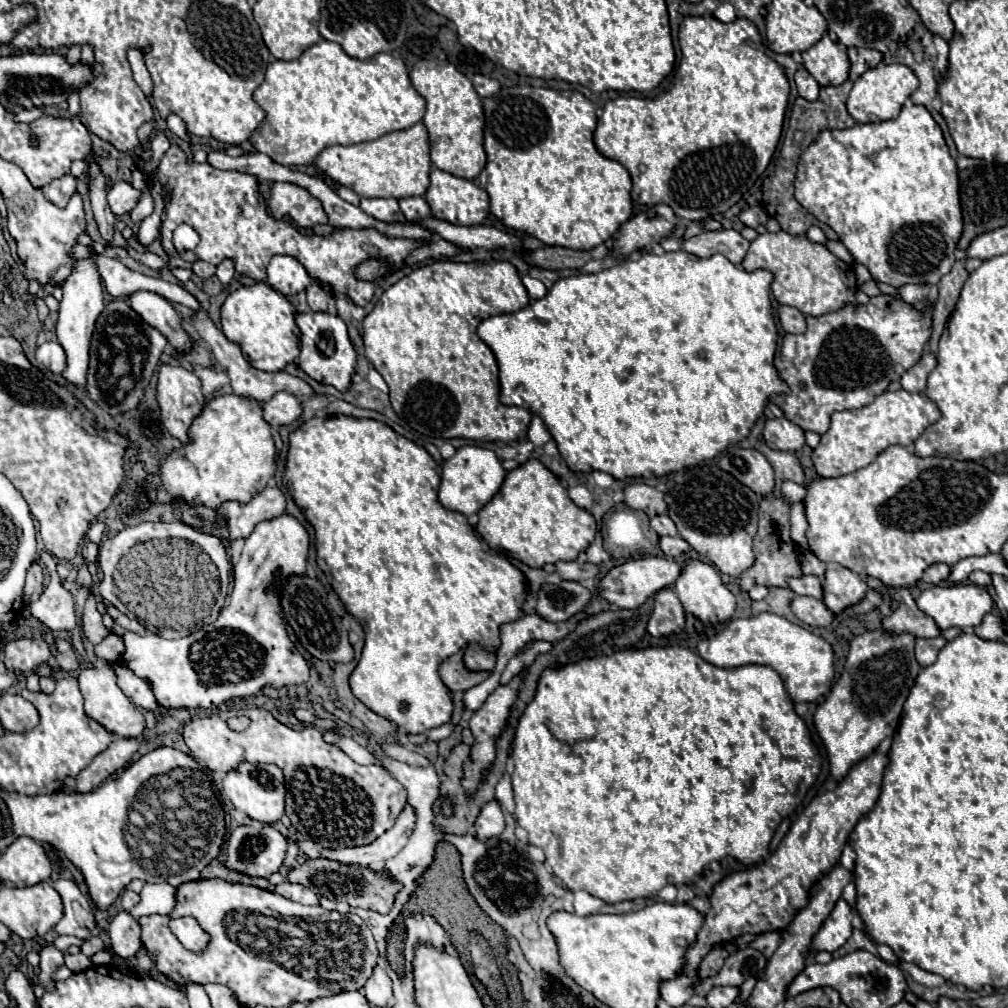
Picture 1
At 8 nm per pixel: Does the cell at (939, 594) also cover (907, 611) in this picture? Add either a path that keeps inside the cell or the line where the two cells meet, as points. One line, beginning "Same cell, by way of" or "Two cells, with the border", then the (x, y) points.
Two cells, with the border (916, 597), (917, 606), (926, 615), (930, 615), (942, 631)

